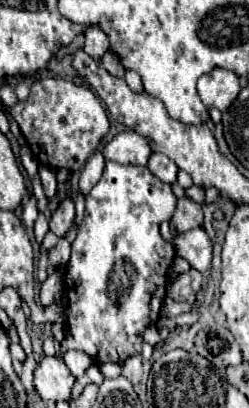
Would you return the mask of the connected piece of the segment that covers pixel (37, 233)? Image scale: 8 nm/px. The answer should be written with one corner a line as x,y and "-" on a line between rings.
40,212
34,227
34,236
39,245
41,245
42,240
44,239
44,236
46,235
46,232
49,230
49,221
48,219
44,216
43,213

